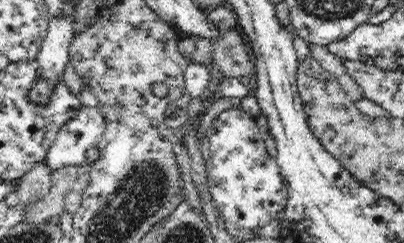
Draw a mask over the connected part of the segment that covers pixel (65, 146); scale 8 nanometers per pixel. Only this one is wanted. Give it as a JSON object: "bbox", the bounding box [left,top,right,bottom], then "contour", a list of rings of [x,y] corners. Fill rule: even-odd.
{"bbox":[47,104,104,168],"contour":[[[81,104],[74,108],[72,118],[64,120],[56,130],[47,150],[47,163],[54,168],[85,164],[85,152],[97,144],[104,132],[104,119],[94,106]]]}

